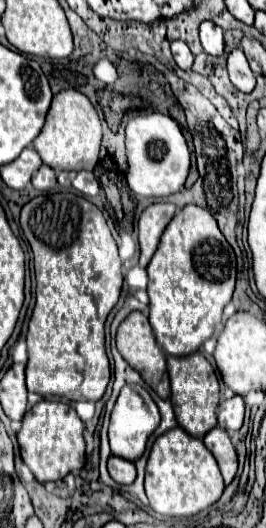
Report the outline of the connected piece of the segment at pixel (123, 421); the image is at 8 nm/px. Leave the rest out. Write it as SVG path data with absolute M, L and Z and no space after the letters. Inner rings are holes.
M139 384L125 386L111 412L111 422L109 422L111 452L119 458L135 462L137 458L143 456L143 452L147 448L147 440L157 426L159 426L159 410L157 410L157 404L151 400L149 392L145 388L141 388Z

